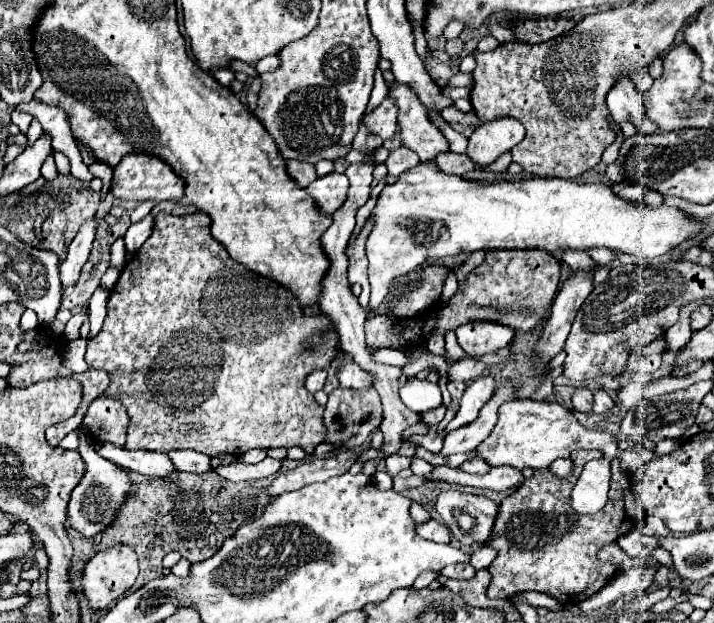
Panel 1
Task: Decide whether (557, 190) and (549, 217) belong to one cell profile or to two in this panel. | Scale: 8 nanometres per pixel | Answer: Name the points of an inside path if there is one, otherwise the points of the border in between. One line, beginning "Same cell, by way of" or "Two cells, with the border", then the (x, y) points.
Same cell, by way of (542, 198)

